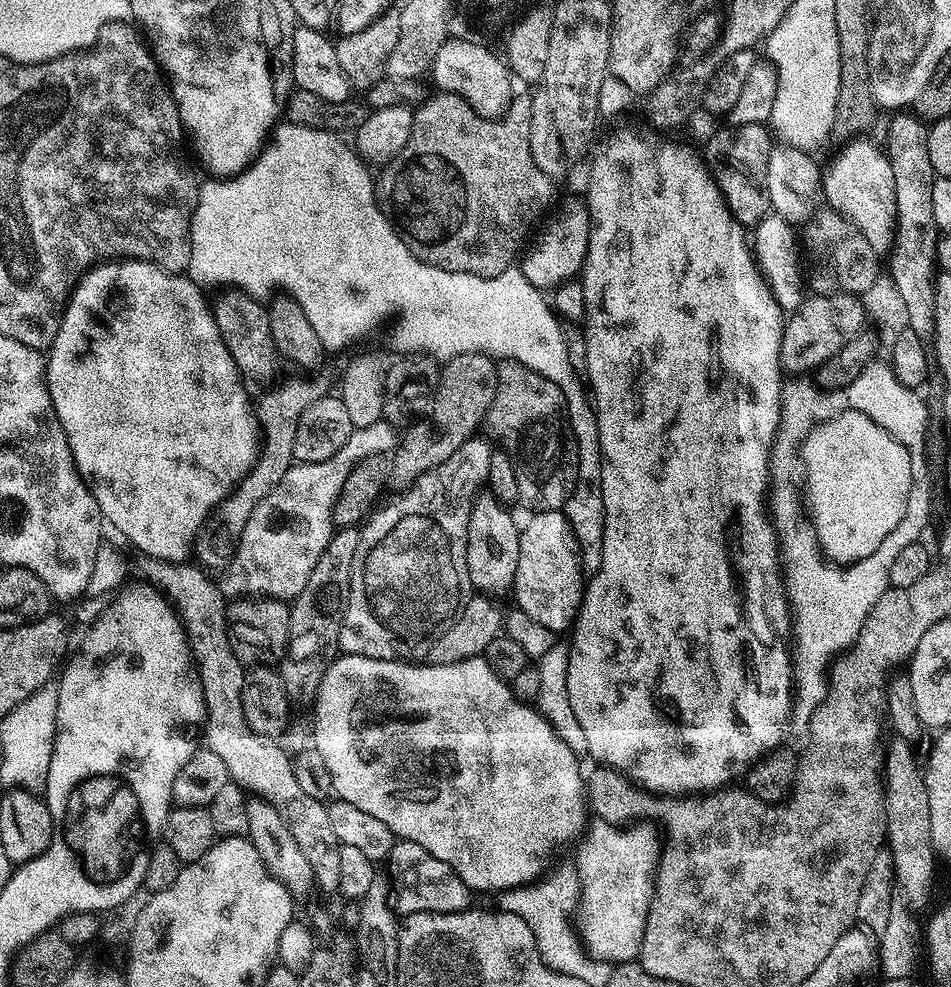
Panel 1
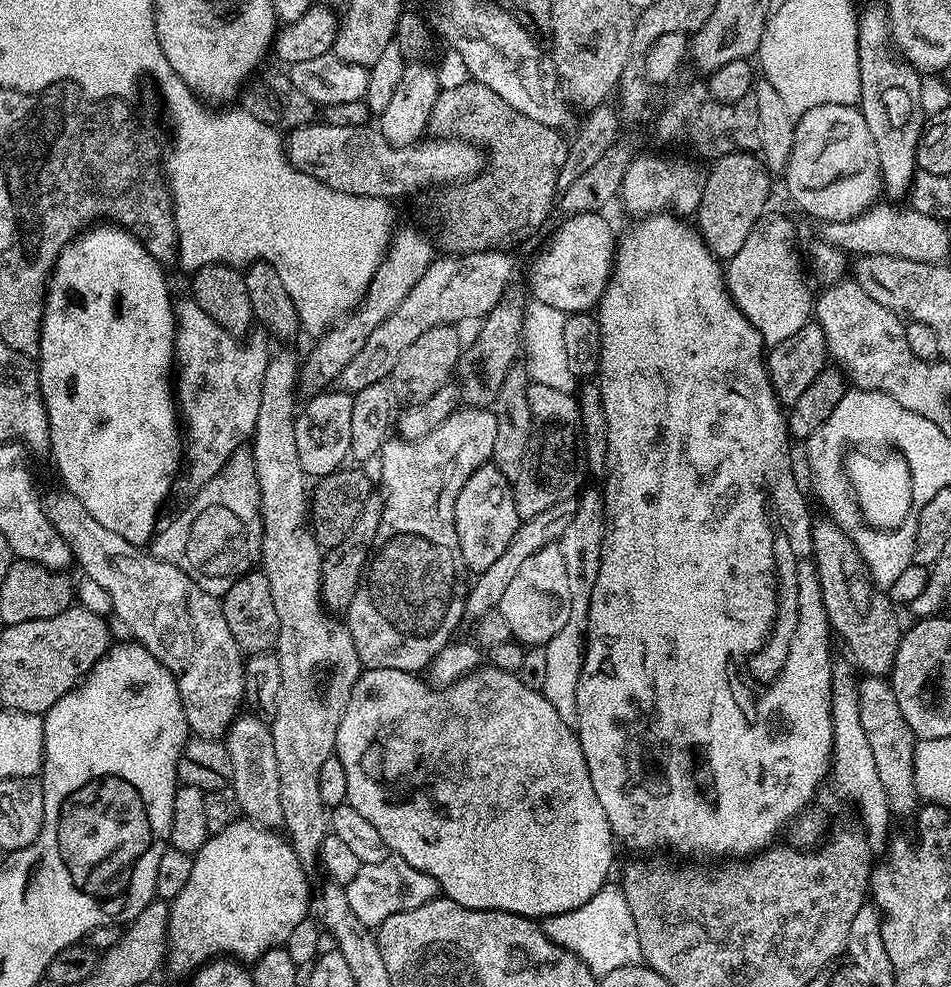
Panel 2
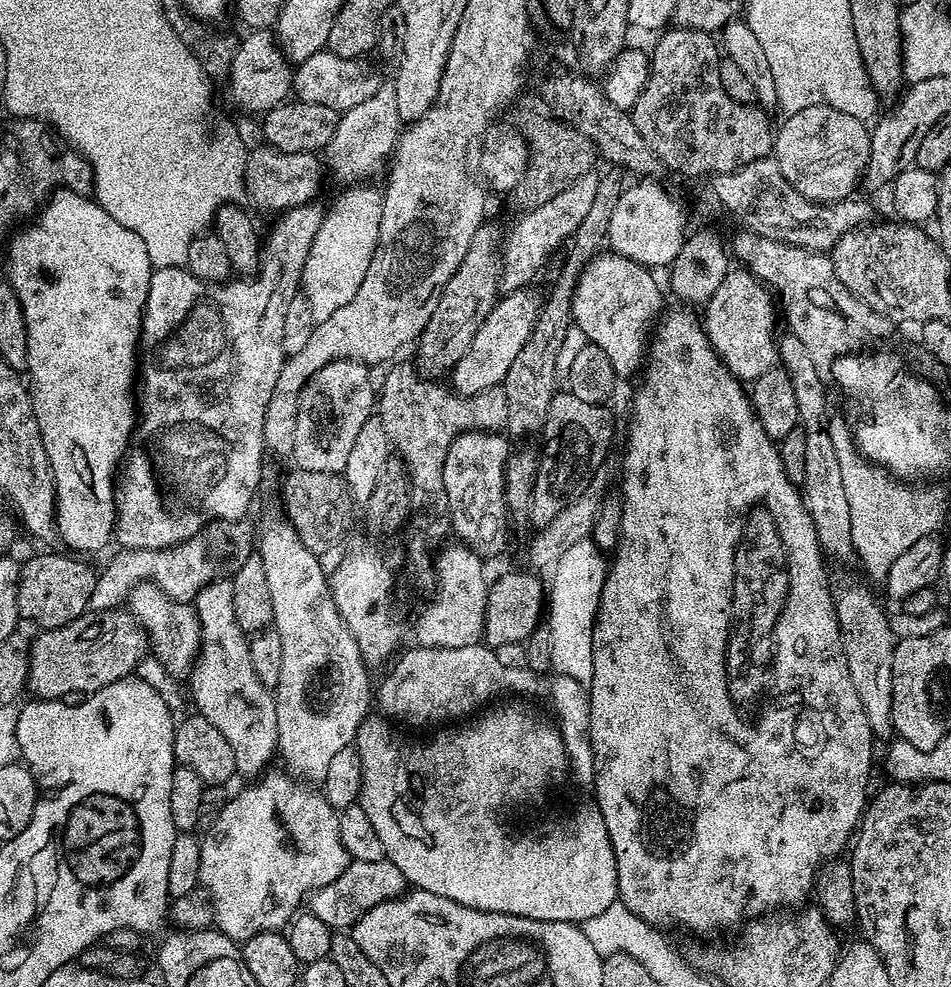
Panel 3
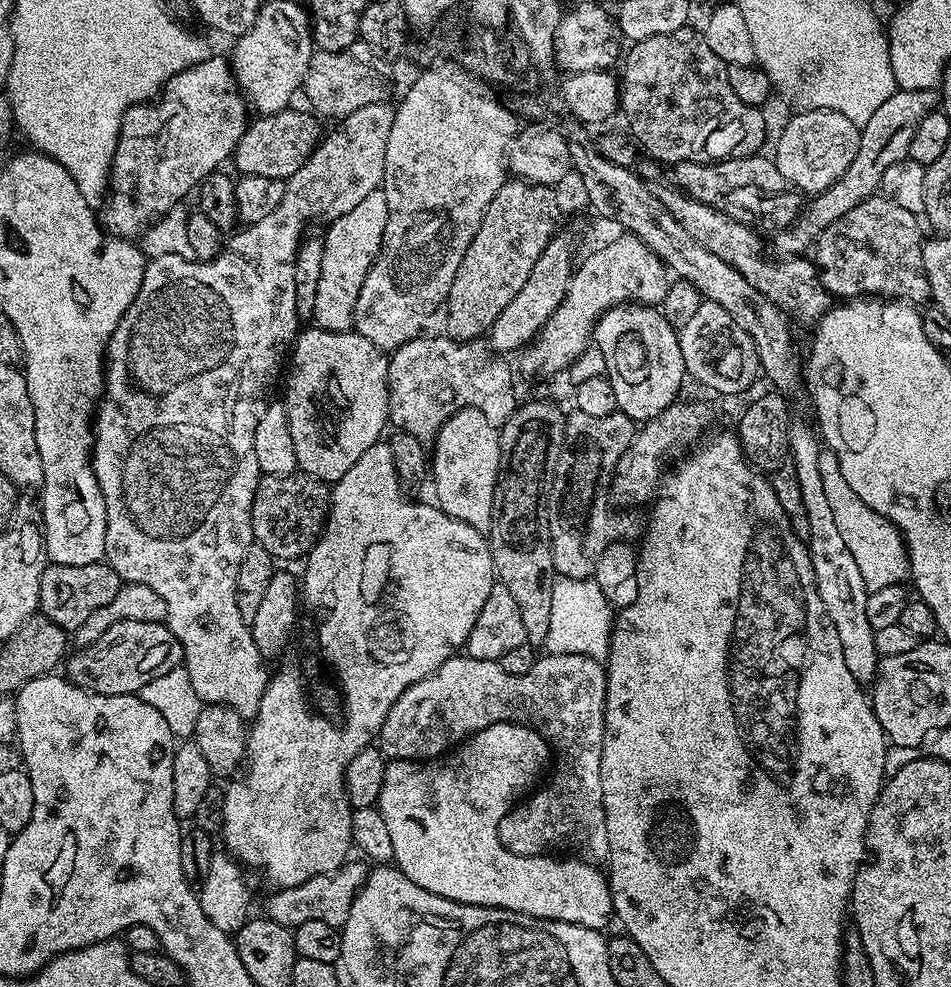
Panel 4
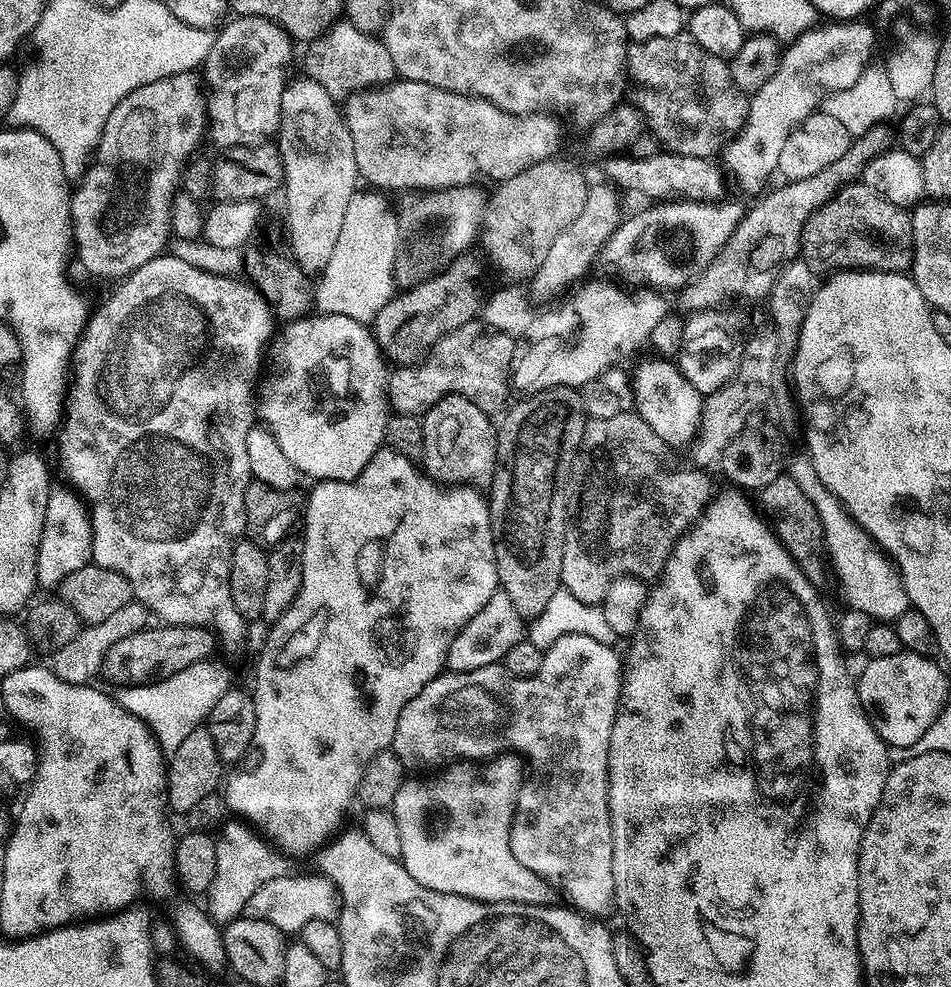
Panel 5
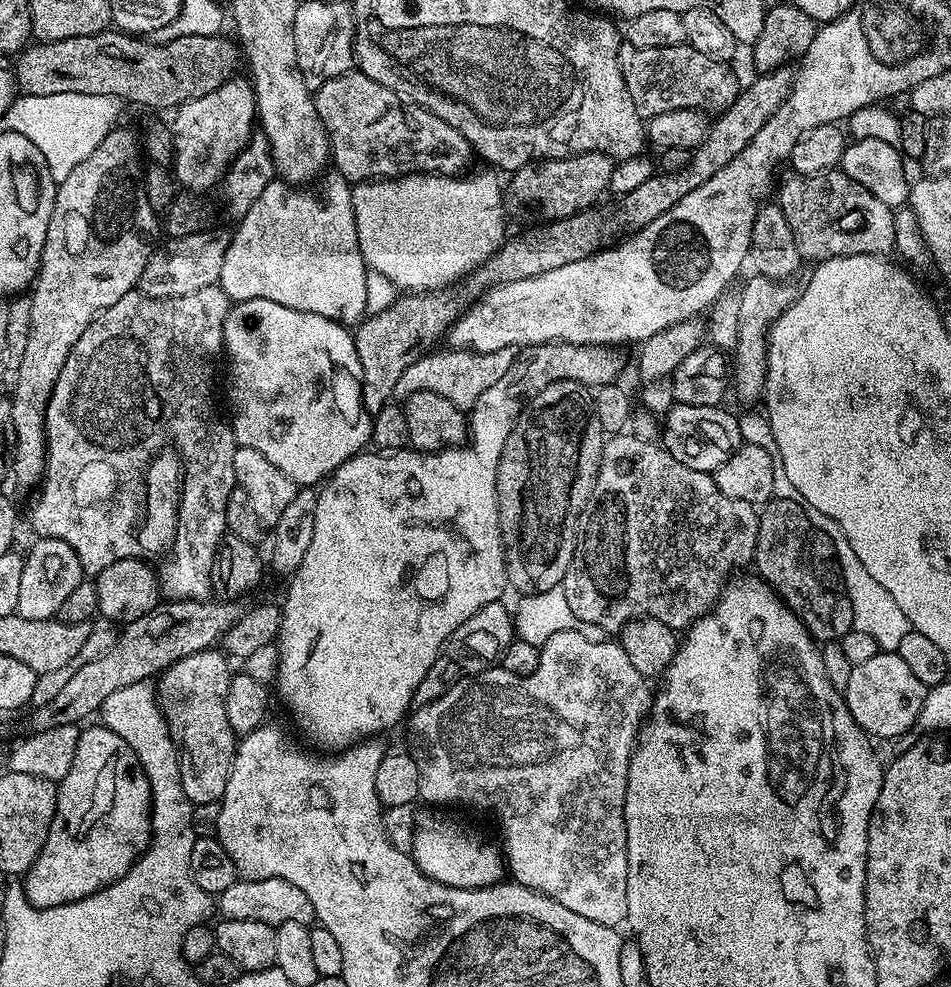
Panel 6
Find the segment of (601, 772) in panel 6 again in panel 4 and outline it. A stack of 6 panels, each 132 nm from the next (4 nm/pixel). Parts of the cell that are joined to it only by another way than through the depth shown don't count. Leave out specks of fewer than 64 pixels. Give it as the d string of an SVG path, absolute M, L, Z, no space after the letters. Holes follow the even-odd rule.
M457 654L451 656L444 662L444 665L432 672L426 678L422 678L418 682L414 682L402 693L394 702L394 706L390 706L390 714L386 714L386 722L380 728L378 737L378 747L385 757L395 758L398 760L418 760L426 761L433 758L439 758L449 750L456 747L457 744L465 741L478 730L482 730L486 726L496 724L500 720L511 720L514 724L526 724L529 728L533 728L539 732L541 736L548 741L551 748L554 764L554 774L550 788L542 789L538 794L534 795L530 800L525 799L519 801L513 808L505 814L499 822L498 836L499 841L511 853L519 856L539 856L557 851L560 846L570 846L572 848L584 848L589 854L601 857L603 859L608 853L608 835L606 834L605 810L602 806L602 782L601 782L601 756L602 756L602 738L604 737L604 703L606 702L606 668L601 661L591 660L589 656L582 654L544 654L537 659L536 664L526 674L515 676L514 674L506 674L506 670L502 670L499 662L494 660L475 660L474 657L467 654Z

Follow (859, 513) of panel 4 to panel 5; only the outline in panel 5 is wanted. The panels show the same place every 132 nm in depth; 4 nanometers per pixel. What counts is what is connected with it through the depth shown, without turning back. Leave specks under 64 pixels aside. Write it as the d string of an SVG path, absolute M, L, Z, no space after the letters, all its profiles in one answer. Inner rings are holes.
M806 454L787 457L786 475L802 489L802 494L814 502L818 518L822 518L824 541L828 547L828 558L834 569L834 576L840 579L840 588L844 591L845 605L849 609L866 615L873 622L895 622L910 606L900 574L892 562L876 547L875 541L852 521L851 514L844 508L814 474L814 464Z

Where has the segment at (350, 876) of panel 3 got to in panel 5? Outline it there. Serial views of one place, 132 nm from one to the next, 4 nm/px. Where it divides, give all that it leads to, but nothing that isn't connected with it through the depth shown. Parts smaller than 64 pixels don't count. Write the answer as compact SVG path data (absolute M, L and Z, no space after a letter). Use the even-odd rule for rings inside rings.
M285 874L258 886L254 890L254 895L250 897L250 902L246 902L242 909L243 915L258 918L262 922L270 922L270 926L278 926L278 930L285 934L299 933L300 928L306 926L306 922L335 921L338 916L338 893L331 881L318 874L292 875Z

